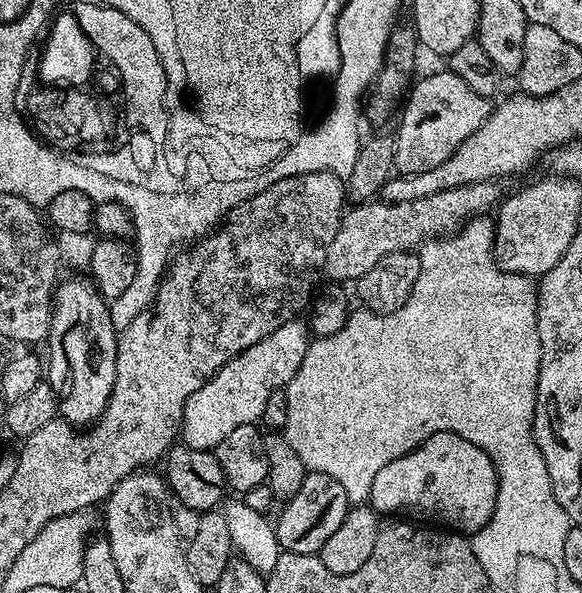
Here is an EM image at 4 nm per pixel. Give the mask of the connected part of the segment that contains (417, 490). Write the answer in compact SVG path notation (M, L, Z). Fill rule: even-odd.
M446 431L433 433L405 457L380 469L373 480L369 506L383 517L414 517L470 537L493 517L498 489L499 474L485 449Z

